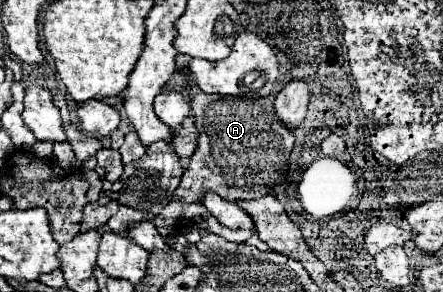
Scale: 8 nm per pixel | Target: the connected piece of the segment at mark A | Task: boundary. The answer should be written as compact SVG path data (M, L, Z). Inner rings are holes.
M177 53L175 65L177 65L177 73L183 71L183 75L187 75L187 89L189 89L187 97L189 97L191 113L195 117L195 127L201 133L197 139L197 149L189 157L181 183L173 199L163 207L163 213L143 215L143 211L135 211L131 207L121 205L119 211L107 221L109 229L123 237L129 237L131 225L141 221L155 223L159 235L163 237L177 235L187 223L183 217L183 209L191 203L201 203L201 197L207 195L207 191L215 191L219 197L227 199L229 203L261 199L261 195L273 193L273 189L285 181L285 175L289 169L293 133L275 119L273 111L267 111L261 103L247 97L205 95L197 87L195 75L191 75L189 71L189 57L183 53Z

